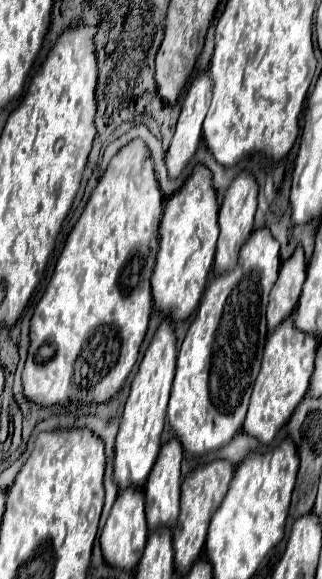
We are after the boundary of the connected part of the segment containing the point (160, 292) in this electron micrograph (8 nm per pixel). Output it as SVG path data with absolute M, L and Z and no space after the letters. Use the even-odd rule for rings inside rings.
M198 164L186 178L182 188L174 192L166 204L160 222L160 250L152 274L152 298L158 310L166 310L176 320L186 320L198 306L206 286L210 266L214 262L218 238L218 202L212 188L212 174Z

